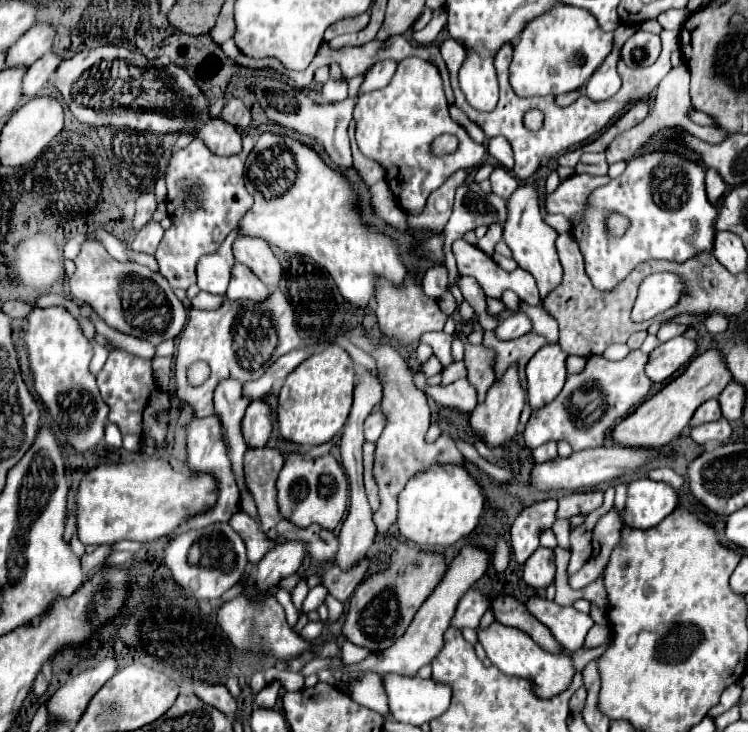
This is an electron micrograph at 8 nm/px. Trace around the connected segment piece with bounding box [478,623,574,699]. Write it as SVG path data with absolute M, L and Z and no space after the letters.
M492 623L488 629L478 631L478 637L480 637L480 645L486 649L492 665L496 665L504 675L528 679L532 683L532 691L536 697L544 697L544 699L556 697L558 693L566 691L566 687L572 681L572 675L574 675L572 659L562 653L544 651L524 631L500 627L500 623Z

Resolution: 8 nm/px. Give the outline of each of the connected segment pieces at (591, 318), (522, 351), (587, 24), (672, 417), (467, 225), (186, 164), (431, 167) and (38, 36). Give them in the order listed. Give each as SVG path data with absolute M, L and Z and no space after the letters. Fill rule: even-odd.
M560 233L558 241L558 255L560 255L560 263L564 267L564 281L542 301L542 307L558 321L560 325L560 345L564 351L568 351L570 355L582 355L582 357L590 357L590 355L600 355L608 345L612 343L626 343L626 339L640 331L646 329L648 323L634 323L630 321L630 311L634 307L636 301L636 291L638 285L642 283L642 279L650 273L662 271L662 267L650 267L650 261L640 263L628 277L626 281L620 283L620 287L616 291L604 293L598 291L590 279L584 273L584 257L578 249L578 243L572 239L570 233Z
M484 331L484 341L482 345L492 349L494 355L494 363L492 369L496 373L496 381L506 373L508 367L516 365L518 367L518 379L522 383L522 389L528 391L526 387L526 375L524 375L524 367L530 361L530 357L546 343L546 339L534 331L522 335L520 339L514 341L500 341L492 331Z
M554 7L534 19L518 37L510 63L510 85L520 97L562 95L586 85L598 65L610 55L614 35L598 27L590 11L580 7Z
M706 351L698 357L694 357L688 367L668 385L664 385L656 395L648 397L642 405L636 407L626 419L622 419L610 433L614 445L622 447L642 447L642 449L654 449L660 451L662 447L668 447L672 439L680 435L680 431L688 425L694 411L708 399L716 399L720 391L732 381L732 375L728 367L724 365L724 357L720 351Z
M464 183L456 191L454 199L454 211L446 225L446 267L448 267L448 285L450 290L458 269L454 255L452 255L452 243L456 239L462 239L466 231L474 231L480 225L490 227L492 223L504 225L508 219L508 207L502 203L500 197L494 193L484 193L478 183Z
M194 139L188 147L172 153L166 167L166 211L172 225L164 231L156 251L160 273L168 279L172 289L186 291L196 283L198 259L216 251L252 207L252 195L246 191L242 175L244 163L238 155L218 157L202 143L202 139ZM188 203L194 203L194 213L188 213Z
M408 57L398 63L392 81L384 89L362 93L354 107L354 121L360 151L384 167L386 183L398 205L412 215L422 213L428 195L452 173L476 167L486 153L484 145L474 143L468 133L450 119L438 69L418 57ZM444 133L458 137L458 149L440 157L432 153L432 141Z
M36 23L30 27L6 53L6 69L28 67L42 55L46 55L56 39L56 29L48 23Z

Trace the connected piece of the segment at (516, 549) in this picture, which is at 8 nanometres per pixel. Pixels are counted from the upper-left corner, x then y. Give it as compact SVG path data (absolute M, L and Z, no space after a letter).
M556 499L526 507L512 523L512 557L524 563L540 545L540 533L550 529L556 515Z

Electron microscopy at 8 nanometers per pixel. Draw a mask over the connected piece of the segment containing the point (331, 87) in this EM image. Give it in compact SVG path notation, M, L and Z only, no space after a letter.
M326 81L322 87L322 101L324 103L338 103L348 97L348 83L346 81Z

